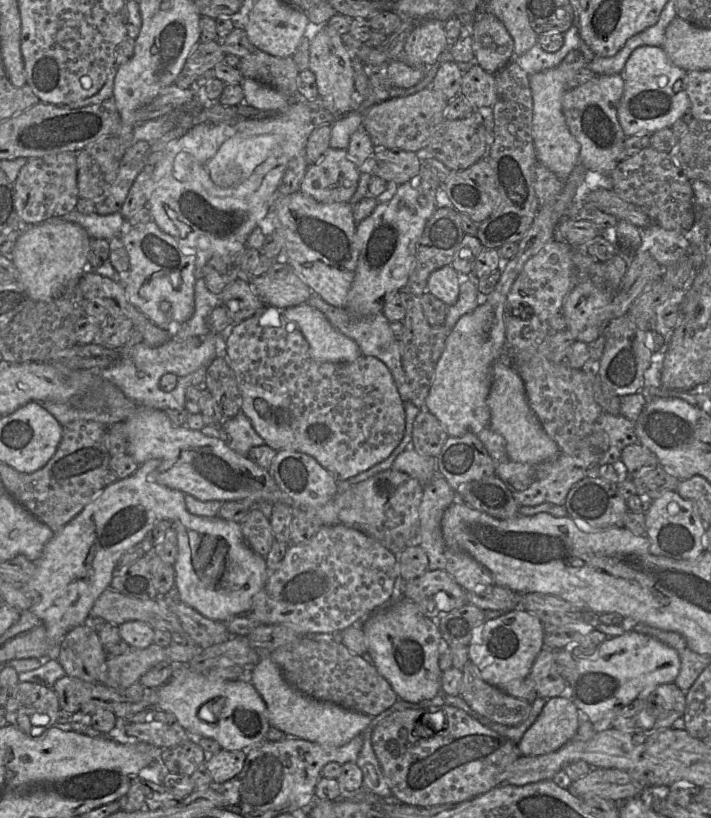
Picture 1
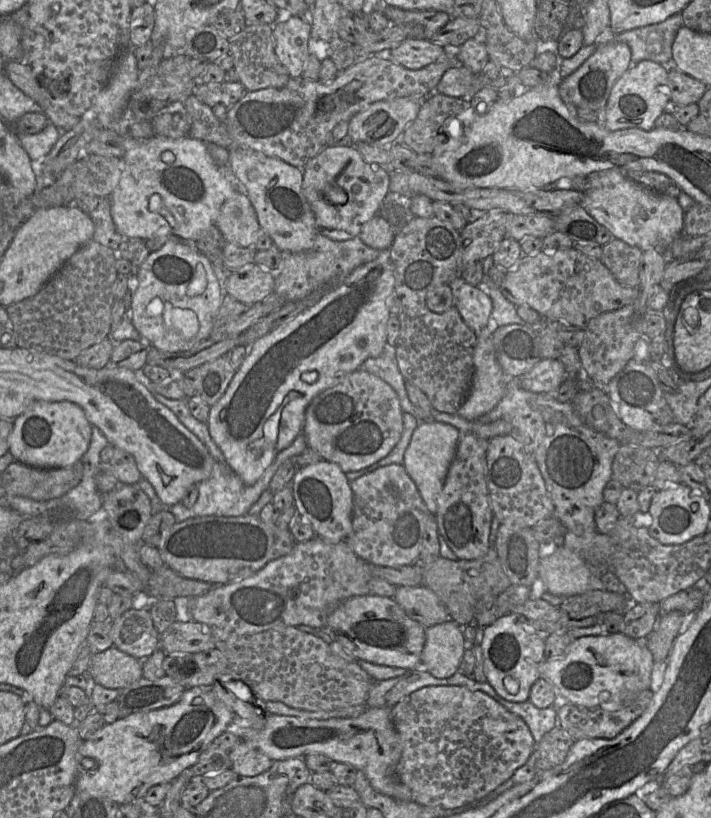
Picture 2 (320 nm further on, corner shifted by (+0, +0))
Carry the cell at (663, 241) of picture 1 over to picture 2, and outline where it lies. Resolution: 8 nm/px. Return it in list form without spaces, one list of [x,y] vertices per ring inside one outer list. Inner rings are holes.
[[[611,168],[591,173],[587,176],[586,190],[581,202],[582,207],[616,239],[640,248],[660,248],[665,252],[669,246],[683,233],[684,213],[678,200],[673,197],[659,195],[629,179],[620,169]]]

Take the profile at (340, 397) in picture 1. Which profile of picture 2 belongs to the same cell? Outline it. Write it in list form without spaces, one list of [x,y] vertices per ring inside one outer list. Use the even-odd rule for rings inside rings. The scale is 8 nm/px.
[[[357,369],[344,376],[343,379],[335,386],[322,391],[320,394],[313,398],[305,411],[305,422],[302,434],[304,434],[306,437],[308,447],[316,451],[323,460],[336,463],[344,473],[358,471],[378,462],[387,456],[395,447],[401,437],[403,430],[403,413],[404,412],[401,409],[398,395],[388,383],[374,374],[371,374],[362,369]]]

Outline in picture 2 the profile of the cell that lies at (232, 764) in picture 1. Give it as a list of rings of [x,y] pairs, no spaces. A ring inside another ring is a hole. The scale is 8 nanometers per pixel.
[[[240,741],[228,754],[232,762],[231,770],[242,777],[257,776],[267,771],[273,763],[272,759],[244,741]]]

